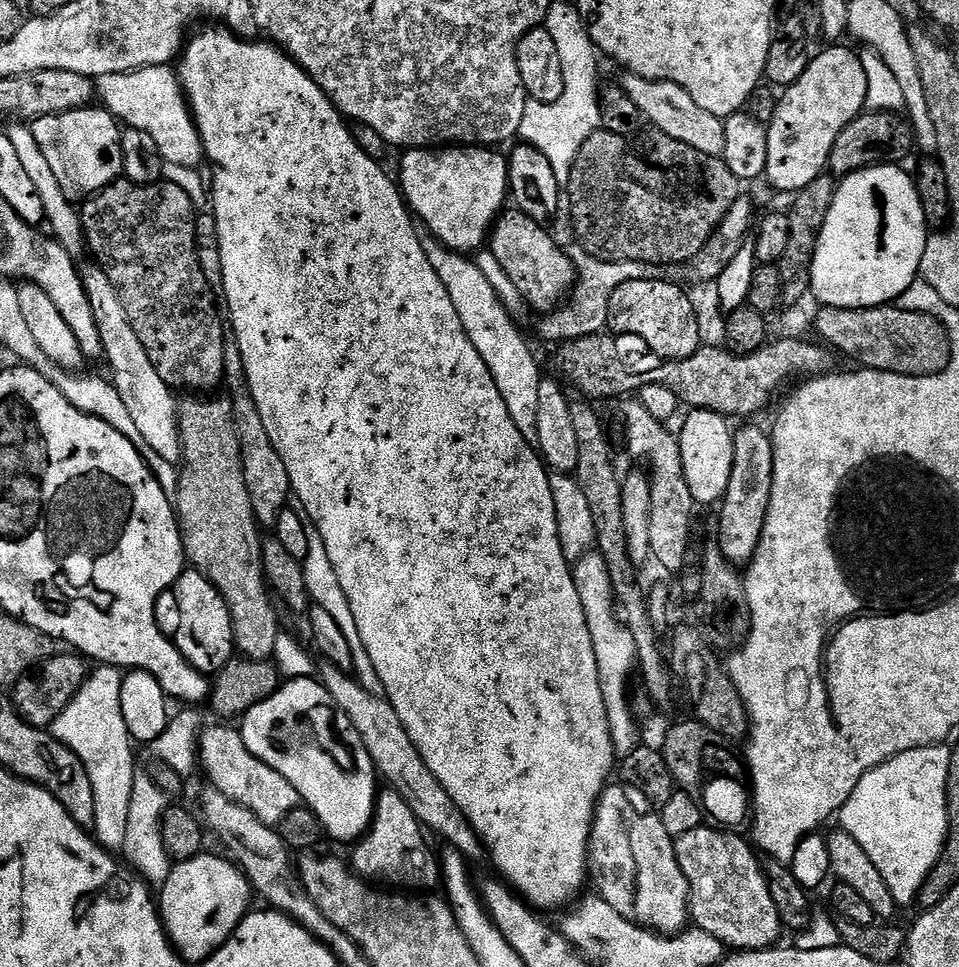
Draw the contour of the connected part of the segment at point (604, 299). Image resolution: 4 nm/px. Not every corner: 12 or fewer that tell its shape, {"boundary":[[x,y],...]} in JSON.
{"boundary":[[570,255],[570,302],[543,317],[540,336],[567,342],[608,328],[610,298],[626,282],[654,280],[655,264]]}

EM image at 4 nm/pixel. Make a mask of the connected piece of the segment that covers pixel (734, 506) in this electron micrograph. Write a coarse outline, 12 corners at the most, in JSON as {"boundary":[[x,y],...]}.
{"boundary":[[734,432],[718,547],[734,566],[758,550],[774,486],[772,437]]}

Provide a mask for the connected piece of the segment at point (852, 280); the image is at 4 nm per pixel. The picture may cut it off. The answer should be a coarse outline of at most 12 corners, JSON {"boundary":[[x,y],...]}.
{"boundary":[[892,162],[839,181],[812,259],[825,308],[891,305],[930,229]]}

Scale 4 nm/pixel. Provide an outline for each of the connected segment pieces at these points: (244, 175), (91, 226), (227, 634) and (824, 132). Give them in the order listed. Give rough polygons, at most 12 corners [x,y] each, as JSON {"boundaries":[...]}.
{"boundaries":[[[206,26],[247,395],[533,909],[618,764],[549,469],[395,179]],[[182,185],[79,205],[87,251],[173,390],[224,376]],[[202,573],[175,582],[174,643],[205,674],[233,659],[230,610]],[[828,46],[766,125],[766,180],[795,194],[825,175],[865,111],[859,55]]]}

